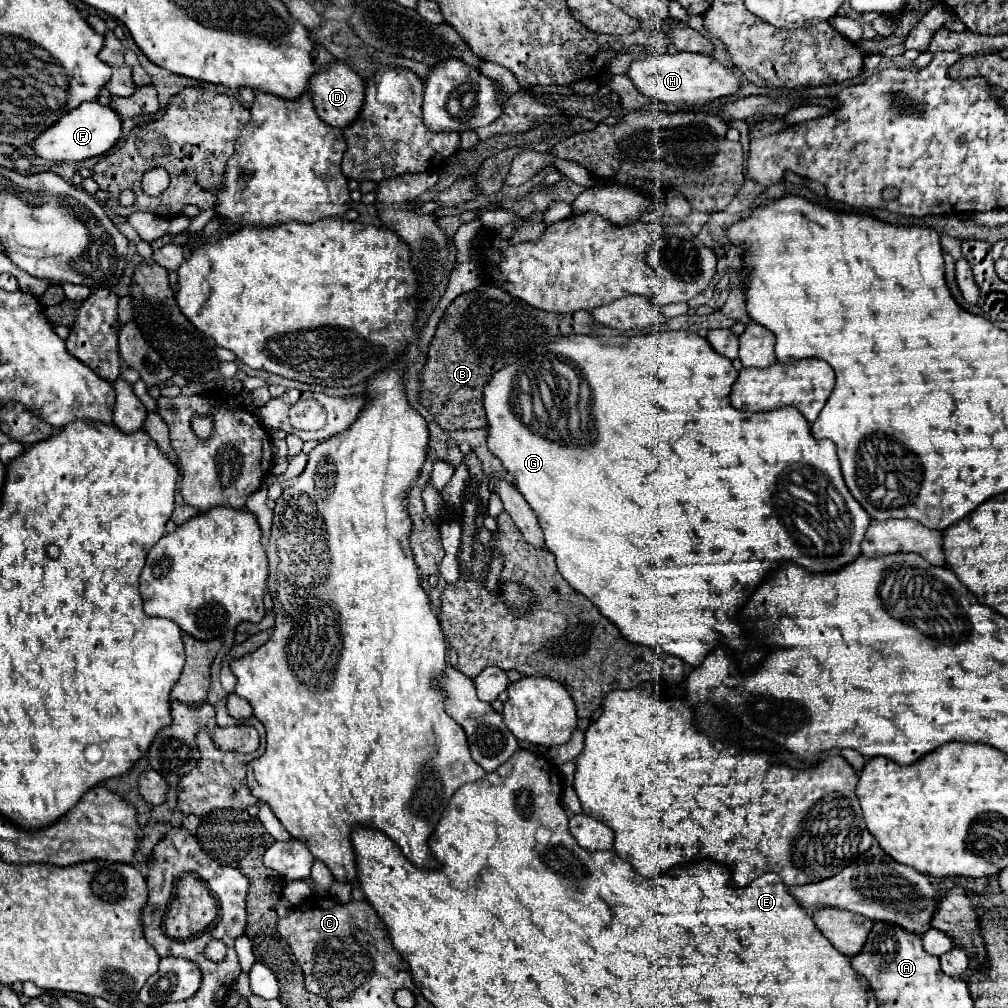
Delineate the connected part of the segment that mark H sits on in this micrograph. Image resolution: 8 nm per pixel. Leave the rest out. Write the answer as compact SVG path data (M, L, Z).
M664 53L664 55L652 55L640 61L634 61L630 65L628 77L632 79L634 87L668 105L690 105L690 107L700 107L700 105L710 105L714 101L720 101L724 97L730 97L738 91L742 79L726 65L718 63L710 55L700 55L700 53Z

